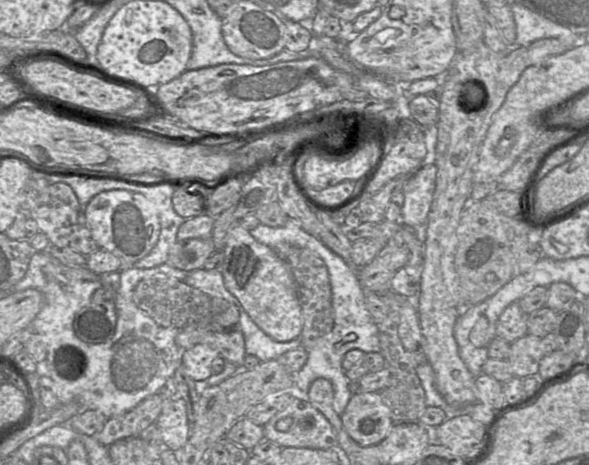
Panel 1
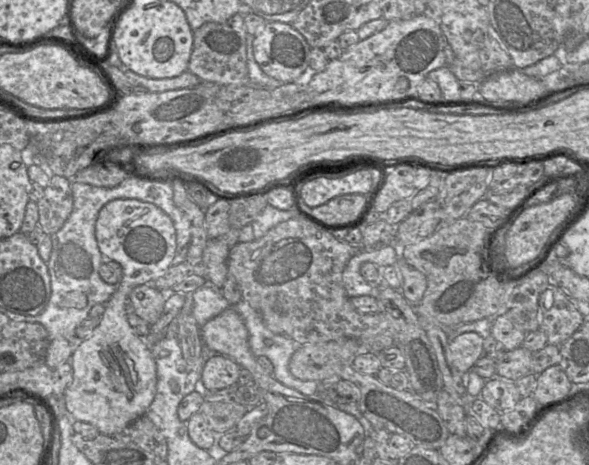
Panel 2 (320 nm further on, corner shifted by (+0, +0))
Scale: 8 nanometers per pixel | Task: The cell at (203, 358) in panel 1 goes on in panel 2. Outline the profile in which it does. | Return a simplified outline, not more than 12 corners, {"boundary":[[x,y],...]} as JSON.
{"boundary":[[214,354],[202,369],[204,393],[238,383],[241,367]]}

